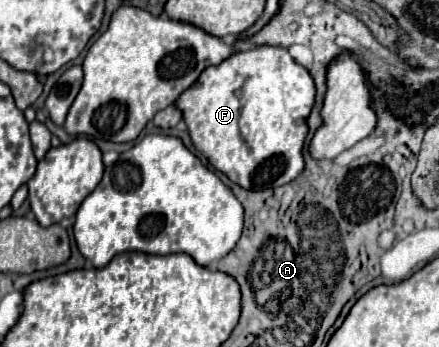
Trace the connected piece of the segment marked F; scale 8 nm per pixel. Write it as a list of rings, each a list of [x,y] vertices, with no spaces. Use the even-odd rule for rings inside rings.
[[[258,45],[224,59],[220,65],[210,65],[178,99],[176,107],[188,125],[192,145],[210,161],[210,165],[242,189],[262,191],[290,183],[302,169],[302,145],[306,139],[306,117],[314,105],[316,87],[306,67],[294,63],[288,49],[274,45]]]

